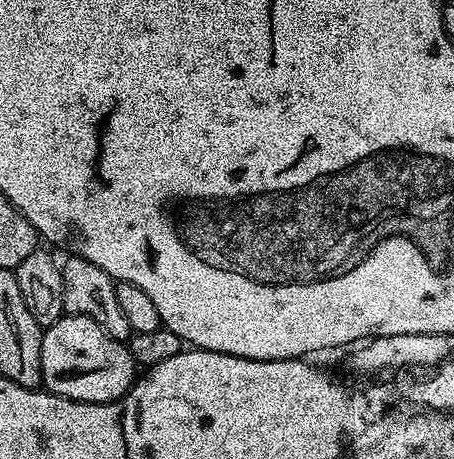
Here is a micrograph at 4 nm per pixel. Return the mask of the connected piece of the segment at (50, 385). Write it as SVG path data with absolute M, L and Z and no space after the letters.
M66 314L45 327L40 344L42 386L77 402L114 402L136 381L136 363L126 342L116 340L88 316Z

